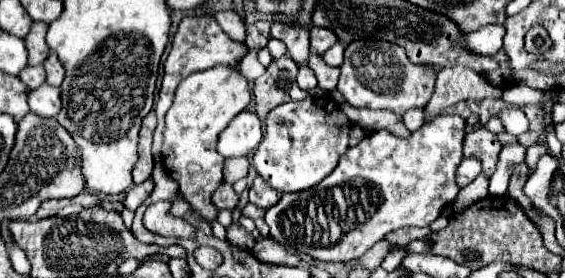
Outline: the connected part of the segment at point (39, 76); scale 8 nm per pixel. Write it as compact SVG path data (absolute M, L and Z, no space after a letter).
M28 66L28 68L24 68L24 72L20 72L20 76L18 76L28 88L38 88L40 84L44 84L44 80L46 80L46 72L44 72L44 68L42 66Z

